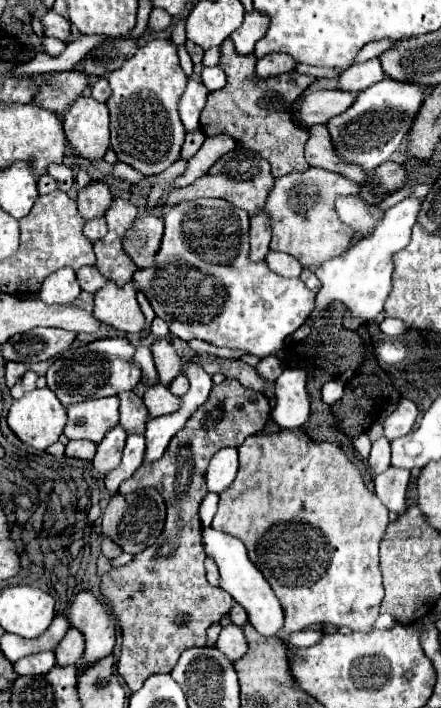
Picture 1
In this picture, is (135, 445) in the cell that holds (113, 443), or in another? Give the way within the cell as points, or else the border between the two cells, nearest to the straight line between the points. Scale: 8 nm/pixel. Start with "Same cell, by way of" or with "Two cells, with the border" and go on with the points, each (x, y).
Two cells, with the border (104, 477), (109, 475), (110, 472), (115, 471), (115, 469), (118, 468), (118, 466), (121, 464), (123, 449), (125, 448), (127, 442), (127, 435)

